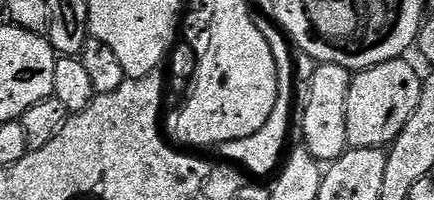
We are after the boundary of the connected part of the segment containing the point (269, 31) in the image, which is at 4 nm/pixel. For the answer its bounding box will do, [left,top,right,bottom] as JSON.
[218,17,293,177]

